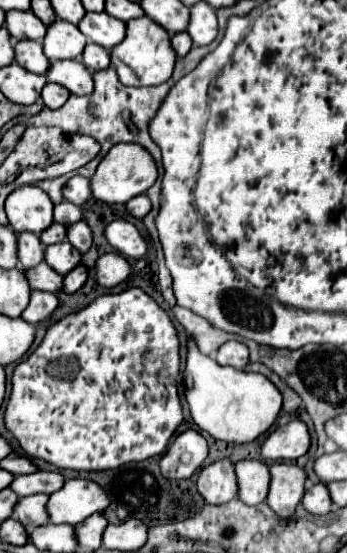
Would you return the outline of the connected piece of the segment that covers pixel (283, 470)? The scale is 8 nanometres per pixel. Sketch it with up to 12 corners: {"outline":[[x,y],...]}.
{"outline":[[271,465],[267,505],[283,519],[305,493],[305,471]]}

